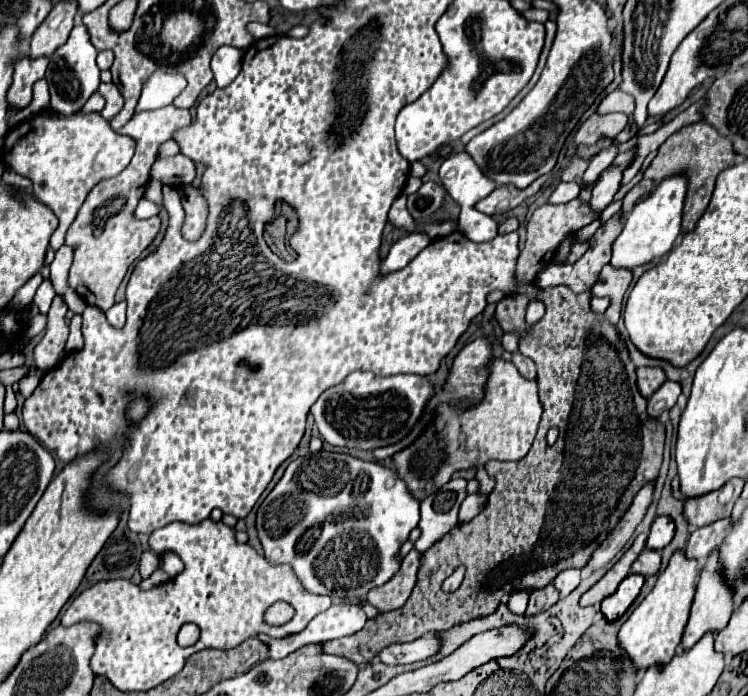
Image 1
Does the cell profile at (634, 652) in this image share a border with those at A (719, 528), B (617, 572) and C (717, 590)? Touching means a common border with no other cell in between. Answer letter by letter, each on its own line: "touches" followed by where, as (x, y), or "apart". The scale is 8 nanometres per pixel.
A: touches (692, 557)
B: apart
C: touches (691, 605)

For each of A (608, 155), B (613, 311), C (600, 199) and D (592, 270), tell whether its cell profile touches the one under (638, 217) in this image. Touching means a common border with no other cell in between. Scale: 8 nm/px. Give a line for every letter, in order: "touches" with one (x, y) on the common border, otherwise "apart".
A: apart
B: touches (619, 268)
C: apart
D: touches (615, 240)

